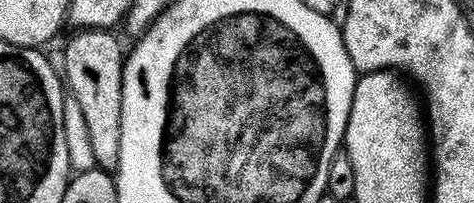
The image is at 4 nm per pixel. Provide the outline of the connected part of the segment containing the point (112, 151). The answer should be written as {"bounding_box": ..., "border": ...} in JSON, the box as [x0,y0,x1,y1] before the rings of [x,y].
{"bounding_box":[63,28,125,169],"border":[[[87,28],[72,33],[74,36],[63,44],[67,58],[67,82],[64,87],[79,102],[79,110],[91,138],[91,150],[97,167],[116,169],[121,145],[121,111],[123,110],[123,74],[125,61],[121,44],[112,31],[104,28]]]}

